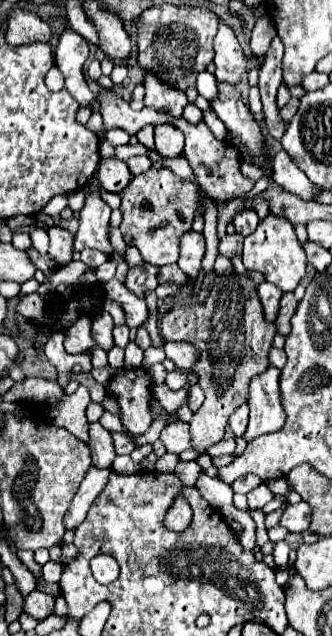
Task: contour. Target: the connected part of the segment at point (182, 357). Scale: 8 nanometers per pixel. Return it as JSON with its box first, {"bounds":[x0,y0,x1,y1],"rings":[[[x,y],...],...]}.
{"bounds":[165,342,199,370],"rings":[[[167,342],[165,354],[169,360],[173,360],[179,368],[185,368],[185,370],[191,370],[199,356],[197,348],[193,348],[189,342]]]}

